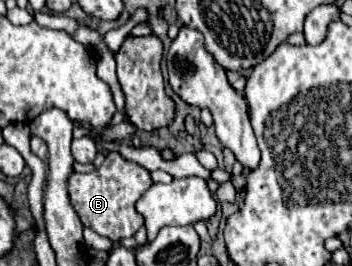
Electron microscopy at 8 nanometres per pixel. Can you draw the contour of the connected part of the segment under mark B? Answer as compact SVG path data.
M108 152L100 168L90 174L74 172L68 180L68 194L84 226L110 240L130 238L144 226L144 216L136 210L138 198L152 186L150 172L140 164L122 158L120 152Z

